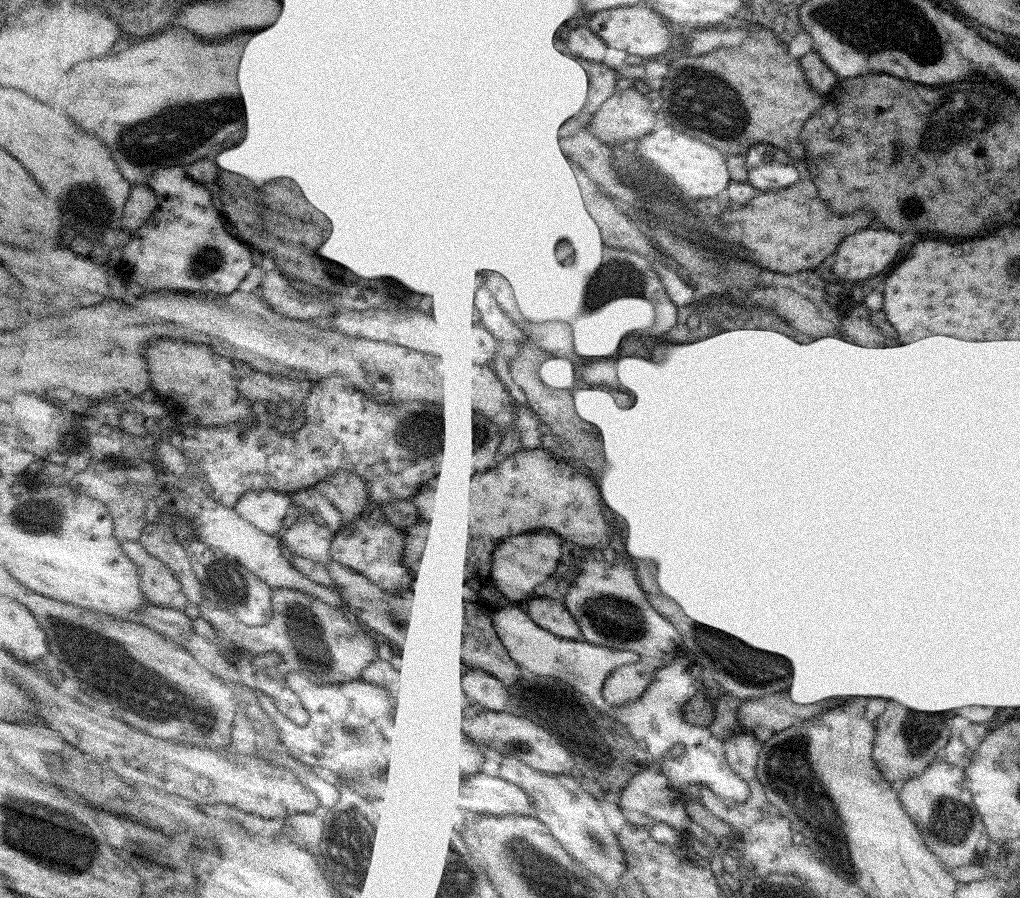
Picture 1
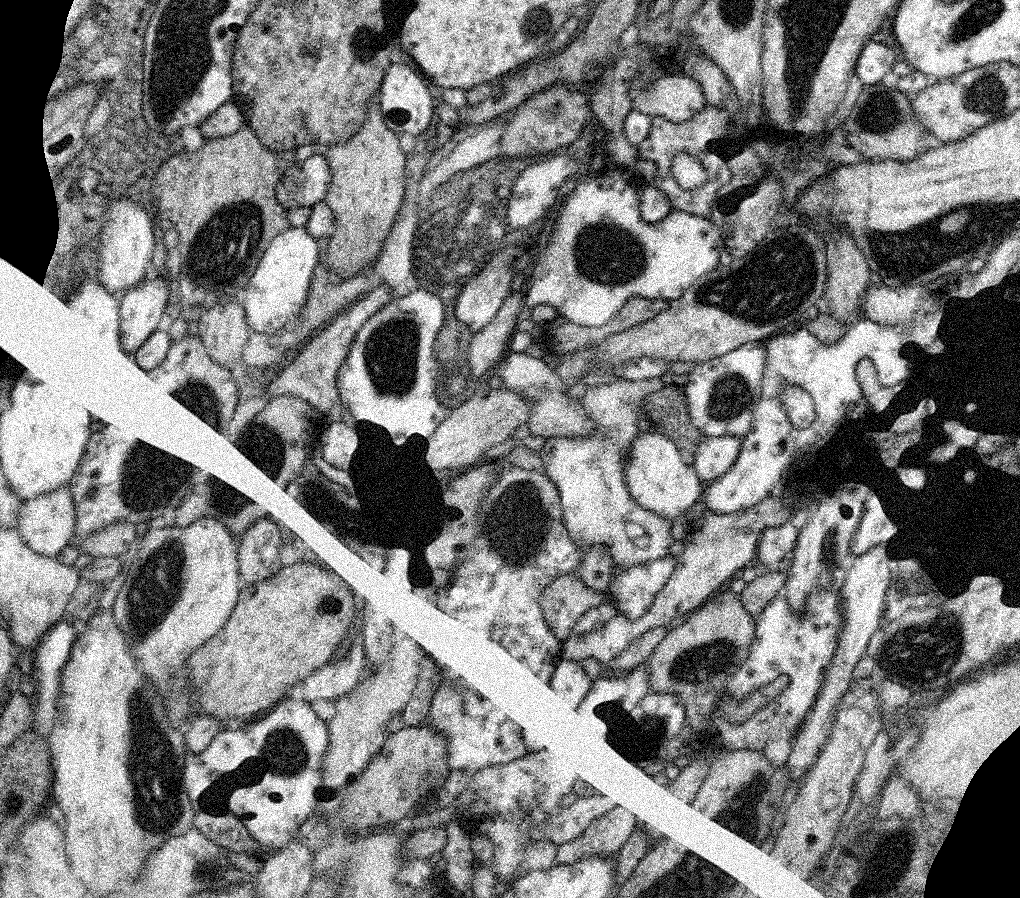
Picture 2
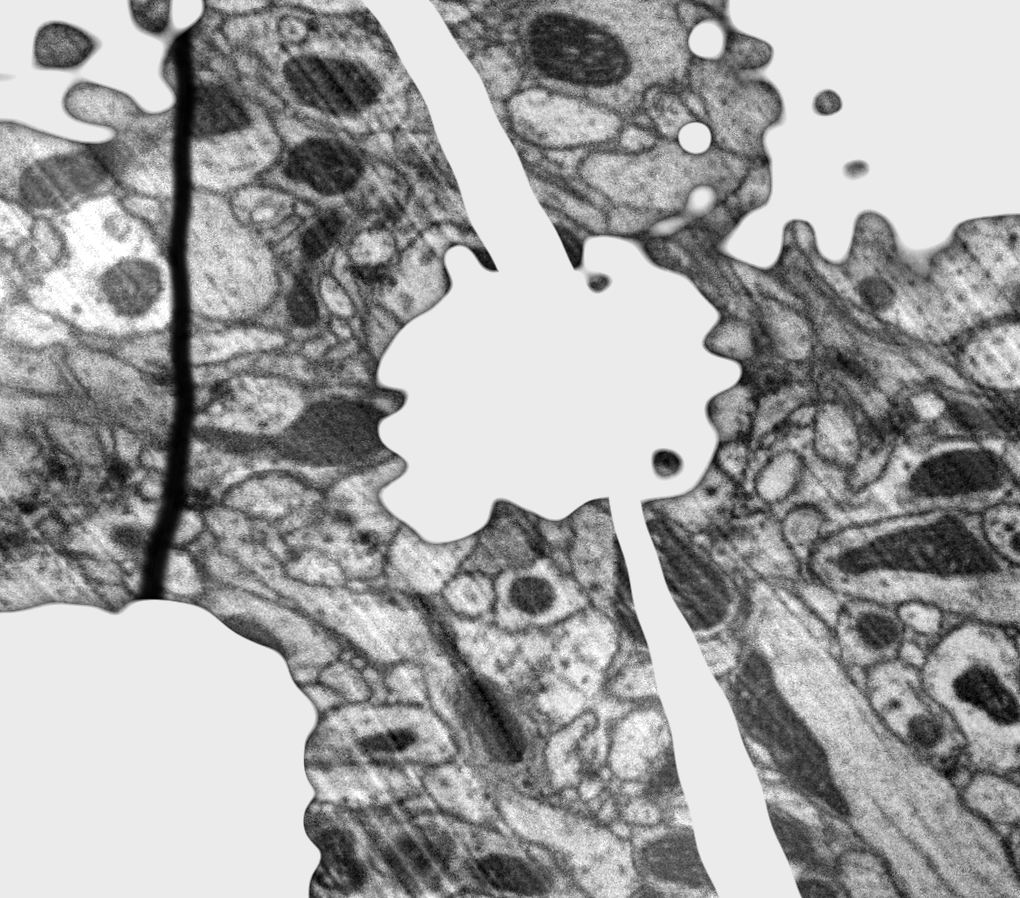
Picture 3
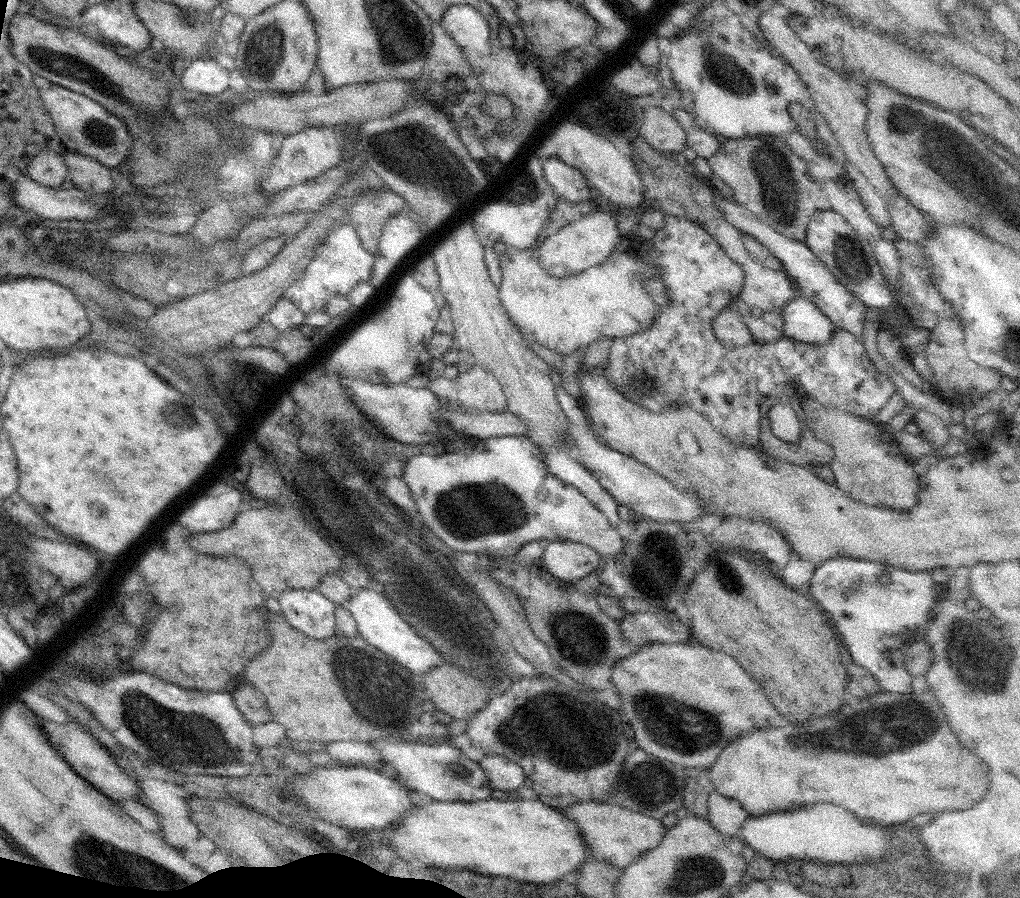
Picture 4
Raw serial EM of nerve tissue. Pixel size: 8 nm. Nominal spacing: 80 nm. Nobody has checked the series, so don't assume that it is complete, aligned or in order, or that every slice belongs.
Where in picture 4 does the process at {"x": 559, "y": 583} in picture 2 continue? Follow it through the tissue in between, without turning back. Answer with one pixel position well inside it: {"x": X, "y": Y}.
{"x": 727, "y": 328}

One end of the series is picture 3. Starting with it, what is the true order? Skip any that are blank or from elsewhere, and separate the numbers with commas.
3, 2, 1, 4

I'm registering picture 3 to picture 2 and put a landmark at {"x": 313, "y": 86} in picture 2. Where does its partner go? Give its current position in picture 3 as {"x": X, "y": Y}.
{"x": 760, "y": 93}

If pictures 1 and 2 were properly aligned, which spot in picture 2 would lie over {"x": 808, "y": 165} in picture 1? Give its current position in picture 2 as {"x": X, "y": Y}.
{"x": 305, "y": 141}

